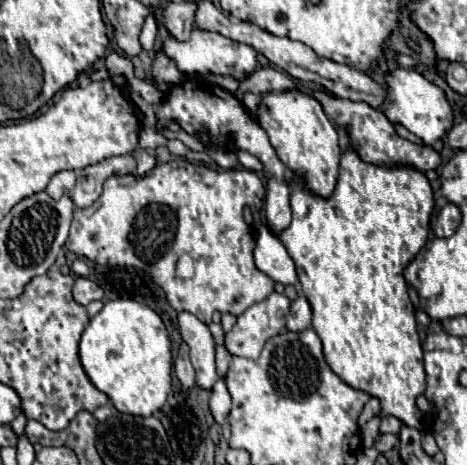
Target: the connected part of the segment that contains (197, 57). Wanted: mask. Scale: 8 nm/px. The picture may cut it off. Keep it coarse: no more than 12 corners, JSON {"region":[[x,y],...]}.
{"region":[[164,42],[186,74],[250,76],[258,64],[248,44]]}

